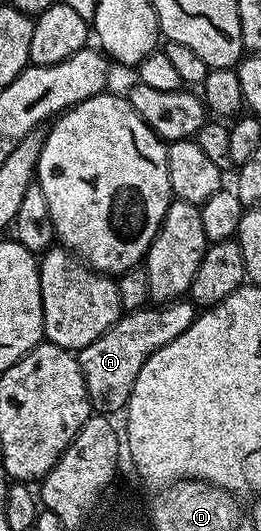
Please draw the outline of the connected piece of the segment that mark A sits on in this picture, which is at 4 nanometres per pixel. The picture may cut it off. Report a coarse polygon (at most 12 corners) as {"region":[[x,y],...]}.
{"region":[[175,301],[77,353],[96,408],[124,406],[148,355],[197,314]]}

